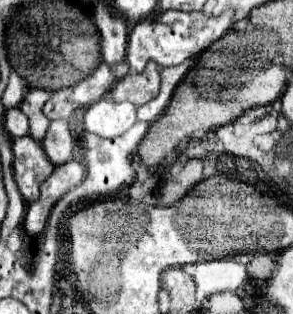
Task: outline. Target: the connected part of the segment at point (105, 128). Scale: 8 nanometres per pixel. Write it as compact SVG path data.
M100 99L84 113L86 131L100 137L118 137L136 123L136 107L128 101L116 103L112 99Z

